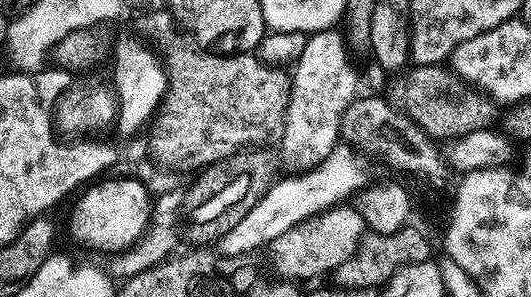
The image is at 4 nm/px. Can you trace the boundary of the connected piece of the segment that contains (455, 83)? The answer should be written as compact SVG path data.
M415 65L403 79L403 112L408 113L413 123L434 137L436 142L450 143L457 137L490 129L500 116L500 106L492 98L469 82L462 81L454 71L443 65Z

